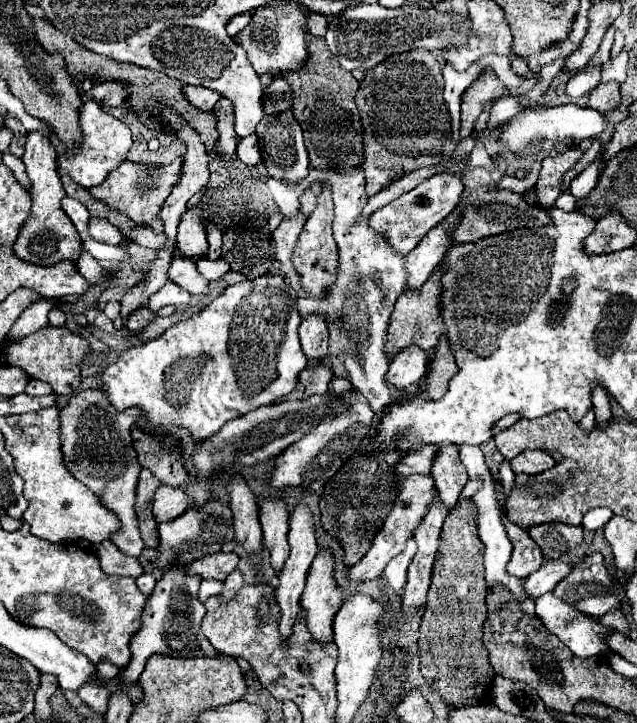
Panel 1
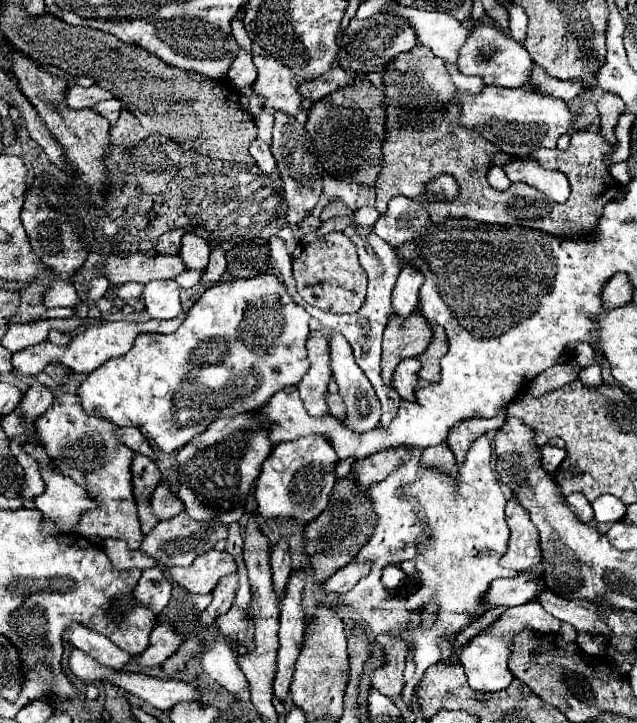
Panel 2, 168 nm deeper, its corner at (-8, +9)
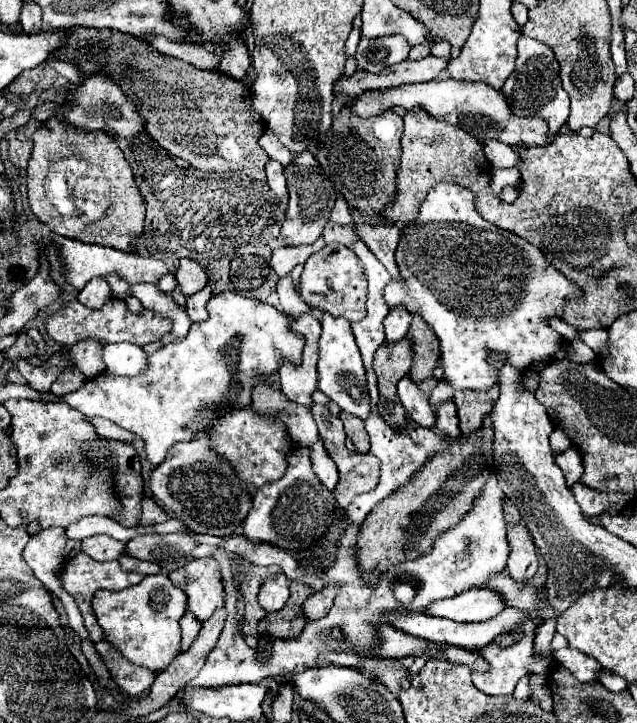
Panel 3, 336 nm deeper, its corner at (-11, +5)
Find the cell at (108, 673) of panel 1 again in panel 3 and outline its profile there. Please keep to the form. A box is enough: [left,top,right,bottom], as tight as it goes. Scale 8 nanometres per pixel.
[23,526,89,640]

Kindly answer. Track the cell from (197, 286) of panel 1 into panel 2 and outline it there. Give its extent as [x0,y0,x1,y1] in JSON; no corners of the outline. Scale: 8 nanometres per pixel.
[102,254,184,286]

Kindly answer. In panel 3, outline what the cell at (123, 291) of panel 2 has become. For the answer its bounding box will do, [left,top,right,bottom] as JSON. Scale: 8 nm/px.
[107,276,131,300]

